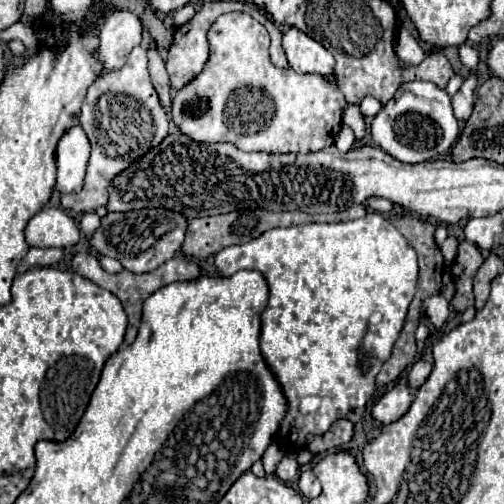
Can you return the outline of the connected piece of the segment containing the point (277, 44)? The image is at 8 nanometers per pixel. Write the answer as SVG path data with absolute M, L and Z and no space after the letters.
M212 1L212 3L204 3L202 9L182 27L176 29L174 33L174 41L168 49L168 59L166 59L166 69L168 69L168 75L170 75L170 85L174 89L182 89L188 81L192 81L192 77L198 77L202 71L204 71L204 65L210 57L210 49L208 49L208 29L212 27L212 23L216 21L216 17L224 15L224 13L230 13L230 11L244 11L244 13L250 13L256 21L260 21L270 35L271 44L269 48L270 60L279 68L289 67L286 55L282 48L282 33L256 5L252 3L244 3L244 1Z

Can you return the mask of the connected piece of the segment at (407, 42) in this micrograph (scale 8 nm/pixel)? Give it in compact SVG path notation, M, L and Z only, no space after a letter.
M398 29L396 33L396 57L400 61L400 65L420 65L420 61L424 59L424 49L418 45L418 41L412 37L412 33L408 29Z

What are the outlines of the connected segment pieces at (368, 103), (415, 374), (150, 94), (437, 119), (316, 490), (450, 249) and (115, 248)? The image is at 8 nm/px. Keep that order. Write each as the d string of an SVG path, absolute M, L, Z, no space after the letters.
M366 97L362 103L360 103L360 111L364 117L374 117L378 111L382 109L382 105L378 101L374 101L372 97Z
M424 359L416 361L412 365L410 373L408 373L408 385L410 385L410 389L418 389L428 379L430 371L432 371L432 365L428 361L424 361Z
M134 47L126 65L120 71L104 75L100 81L94 81L88 87L88 93L82 101L80 123L90 139L92 153L88 161L86 181L80 193L64 193L60 203L68 211L90 213L108 203L108 189L116 173L128 169L128 165L140 159L148 149L160 145L168 135L168 115L162 109L158 95L150 83L148 75L148 57L144 47Z
M428 81L404 83L392 101L374 117L370 125L372 139L388 155L404 163L422 163L448 153L458 139L458 121L452 113L452 97Z
M310 469L300 473L298 487L300 487L300 493L302 493L304 497L308 497L308 499L312 499L312 497L318 497L318 495L320 495L320 481L318 481L318 477L316 477Z
M448 236L448 238L441 245L439 245L439 249L442 251L442 255L444 257L445 267L449 267L454 262L458 245L458 240L453 236Z
M140 209L128 213L108 213L102 217L102 225L90 237L92 247L100 255L110 255L122 263L124 269L132 273L148 273L168 259L172 259L186 237L188 219L182 213L168 209Z

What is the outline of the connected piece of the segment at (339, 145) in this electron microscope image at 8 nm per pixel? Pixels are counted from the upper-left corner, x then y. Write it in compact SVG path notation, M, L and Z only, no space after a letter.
M342 125L342 129L340 129L334 145L336 145L336 149L340 149L340 153L346 153L348 149L352 149L352 145L354 145L354 133L352 133L352 129L348 125Z

